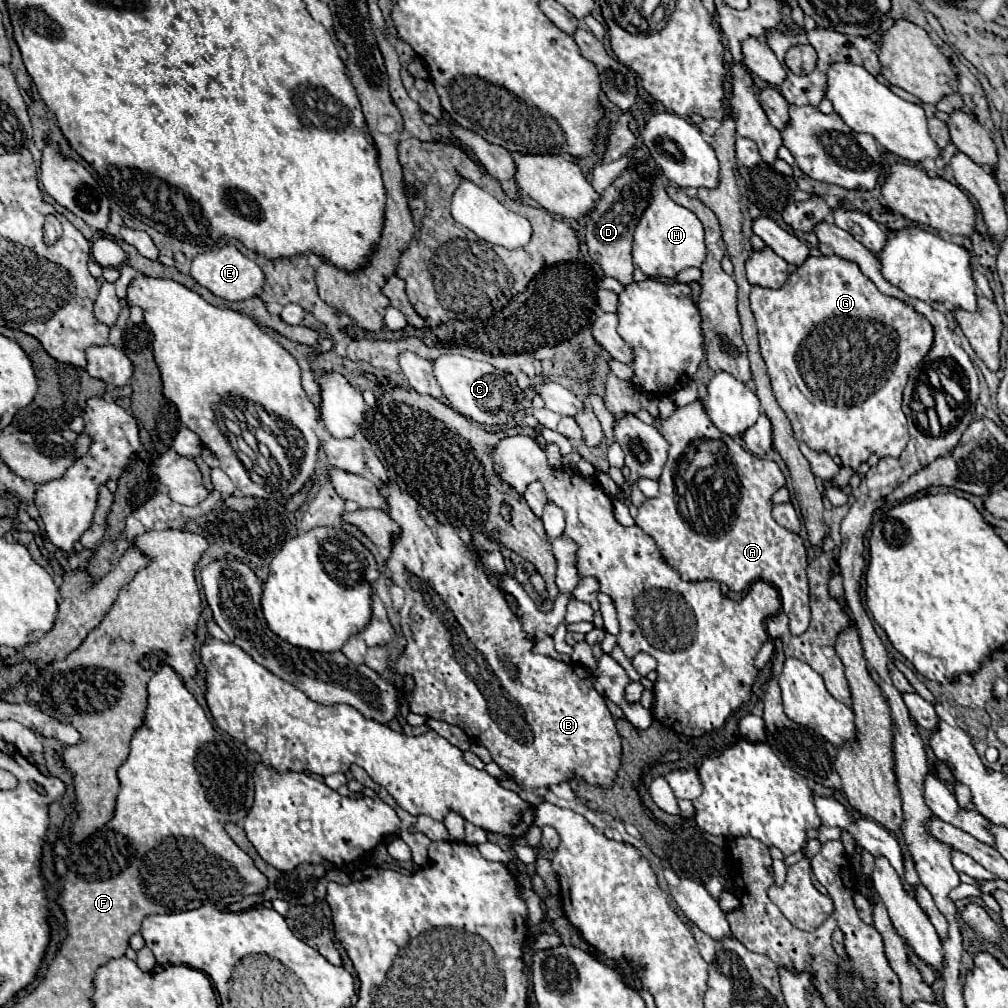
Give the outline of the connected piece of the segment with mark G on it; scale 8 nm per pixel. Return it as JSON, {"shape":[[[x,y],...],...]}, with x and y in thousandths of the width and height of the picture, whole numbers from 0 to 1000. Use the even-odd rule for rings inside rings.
{"shape":[[[823,253],[823,255],[802,255],[782,275],[782,279],[776,285],[772,285],[772,287],[748,283],[746,289],[744,289],[744,303],[746,303],[746,311],[750,314],[750,320],[752,320],[754,350],[756,350],[756,356],[758,356],[760,364],[762,364],[762,374],[764,374],[764,380],[766,380],[766,388],[768,388],[768,394],[770,394],[772,402],[776,404],[776,408],[780,410],[780,414],[782,414],[782,418],[786,422],[788,436],[800,439],[804,445],[808,445],[812,449],[819,447],[823,453],[831,451],[835,455],[835,461],[837,463],[845,463],[847,467],[863,451],[871,451],[873,455],[877,455],[877,453],[893,453],[893,449],[899,445],[901,434],[903,434],[901,432],[899,412],[895,408],[895,390],[897,390],[897,384],[899,384],[903,368],[917,356],[917,352],[927,342],[927,326],[925,326],[923,318],[917,313],[909,311],[909,307],[905,303],[873,291],[869,287],[869,283],[865,283],[865,279],[861,279],[861,275],[857,275],[853,271],[851,263],[845,263],[845,259],[837,259],[837,257],[829,255],[829,253]],[[784,376],[796,376],[796,388]]]}

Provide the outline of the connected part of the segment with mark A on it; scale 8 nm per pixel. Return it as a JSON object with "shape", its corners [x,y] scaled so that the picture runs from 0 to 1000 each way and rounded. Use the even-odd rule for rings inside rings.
{"shape":[[[694,398],[671,406],[667,414],[657,418],[655,430],[665,439],[663,457],[653,475],[655,491],[633,503],[631,521],[653,539],[663,559],[681,576],[708,574],[722,580],[724,586],[740,586],[740,580],[748,576],[762,576],[774,586],[786,630],[796,630],[804,618],[800,543],[794,531],[772,521],[764,511],[766,489],[778,483],[772,461],[742,449],[726,434],[718,432],[716,436]],[[696,436],[720,438],[702,463],[687,461]]]}

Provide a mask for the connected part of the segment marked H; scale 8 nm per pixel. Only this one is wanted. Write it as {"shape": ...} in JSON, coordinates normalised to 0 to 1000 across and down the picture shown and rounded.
{"shape":[[[653,172],[647,174],[643,205],[639,207],[629,229],[629,247],[627,247],[629,265],[637,267],[647,277],[651,273],[671,275],[675,269],[683,265],[694,266],[700,251],[698,227],[694,217],[685,207],[679,207],[661,193],[661,182],[663,180],[659,174]]]}

